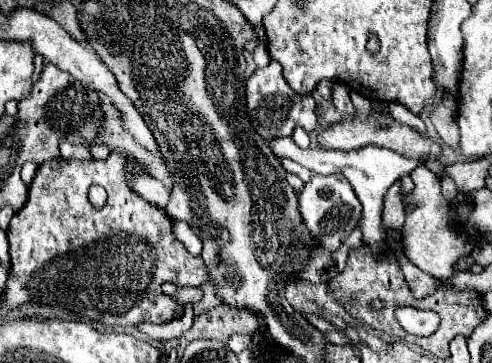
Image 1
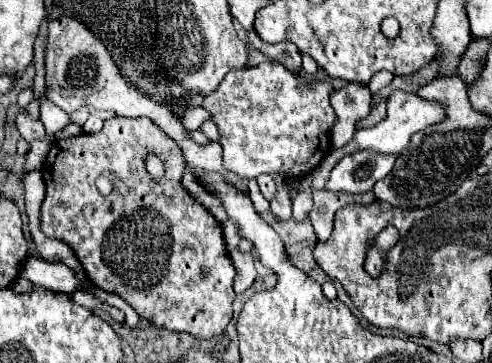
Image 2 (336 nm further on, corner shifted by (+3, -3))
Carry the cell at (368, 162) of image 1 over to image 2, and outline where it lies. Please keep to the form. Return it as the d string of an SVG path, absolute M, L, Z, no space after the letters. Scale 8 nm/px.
M394 90L390 92L390 96L386 98L386 104L388 104L388 116L384 118L384 122L372 126L372 128L364 128L364 130L358 130L352 138L352 142L346 146L350 150L356 150L356 148L370 148L370 150L376 150L380 154L390 154L390 156L398 156L404 152L404 148L410 144L410 136L414 132L420 132L432 124L438 124L440 120L444 120L444 110L440 108L440 104L434 104L434 102L426 102L422 98L418 98L416 94L408 94L408 92L400 92L400 90Z

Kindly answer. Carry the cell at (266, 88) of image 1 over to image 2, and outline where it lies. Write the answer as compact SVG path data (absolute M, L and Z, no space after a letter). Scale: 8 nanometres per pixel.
M264 62L264 64L258 64L258 66L252 66L252 68L240 68L240 70L232 70L232 72L228 72L226 74L226 78L220 82L220 86L212 92L212 94L208 94L206 98L204 98L204 102L202 102L202 108L206 108L212 116L214 116L214 122L216 122L216 126L218 126L218 130L220 130L220 144L222 144L222 148L224 148L224 166L228 168L228 170L232 170L232 172L236 172L238 176L244 176L247 179L255 179L258 174L272 174L274 178L276 178L276 184L278 184L278 194L276 194L276 198L272 200L272 210L274 210L274 214L278 216L278 218L282 218L282 220L288 220L292 214L290 214L290 208L292 208L292 200L290 200L290 192L286 190L286 182L290 182L290 180L294 180L294 178L298 178L298 176L302 176L302 174L308 174L316 164L320 164L320 160L330 152L330 138L328 138L328 132L330 132L330 126L332 126L332 122L334 122L334 110L332 110L332 106L330 106L330 100L328 100L328 96L330 96L330 92L332 92L332 86L330 84L326 84L326 82L306 82L306 78L300 78L300 76L292 76L284 66L280 66L280 64L274 64L274 62Z

